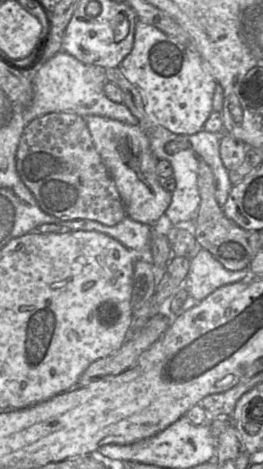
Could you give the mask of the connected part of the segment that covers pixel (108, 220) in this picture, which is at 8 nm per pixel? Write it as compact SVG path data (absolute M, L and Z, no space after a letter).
M53 112L31 121L21 135L16 169L46 214L65 221L88 219L106 226L115 226L126 217L124 204L95 149L85 117Z

